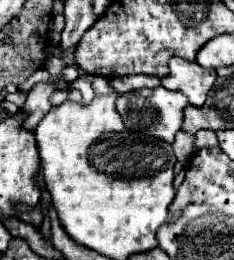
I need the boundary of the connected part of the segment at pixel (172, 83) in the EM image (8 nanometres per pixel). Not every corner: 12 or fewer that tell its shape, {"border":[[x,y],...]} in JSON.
{"border":[[170,58],[168,90],[202,106],[216,80],[214,68]]}

